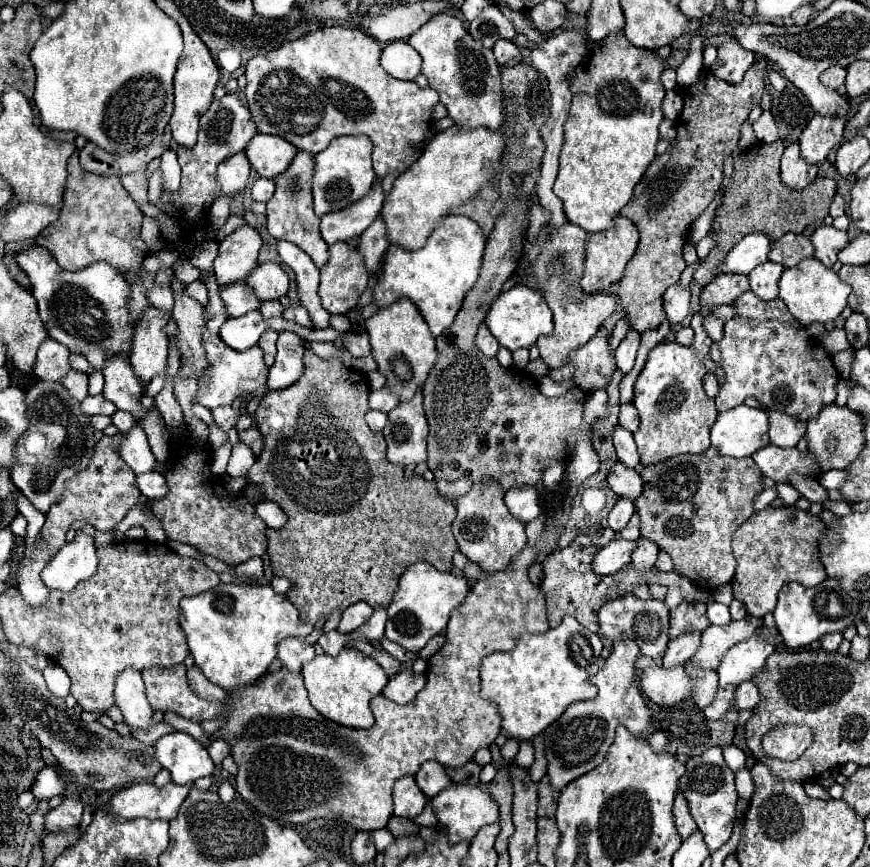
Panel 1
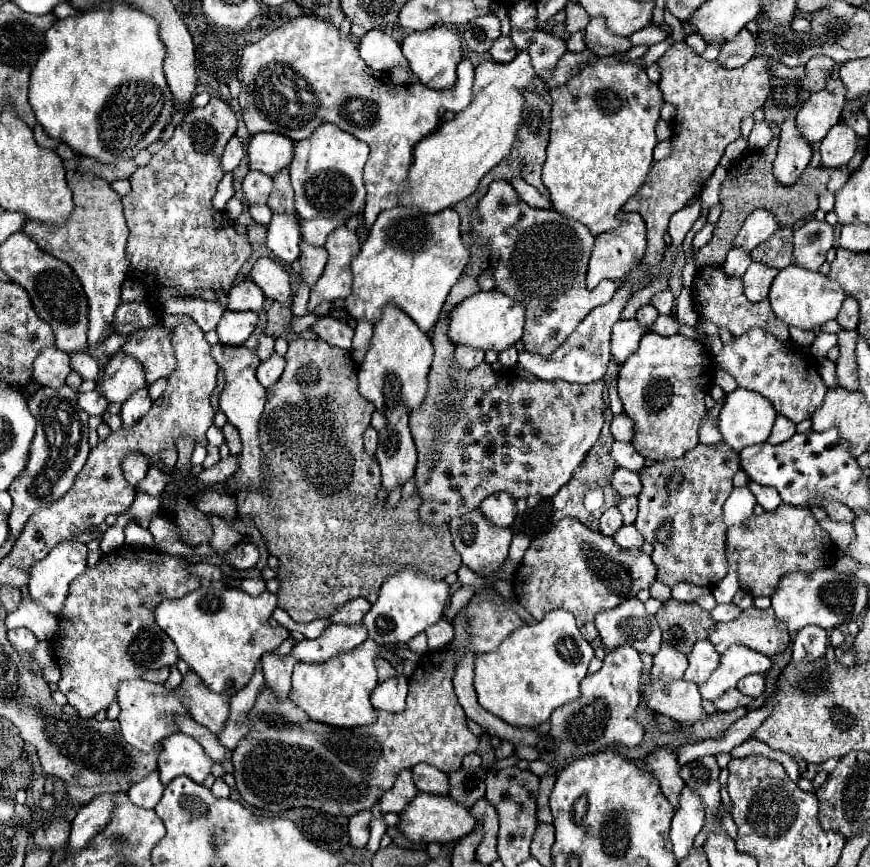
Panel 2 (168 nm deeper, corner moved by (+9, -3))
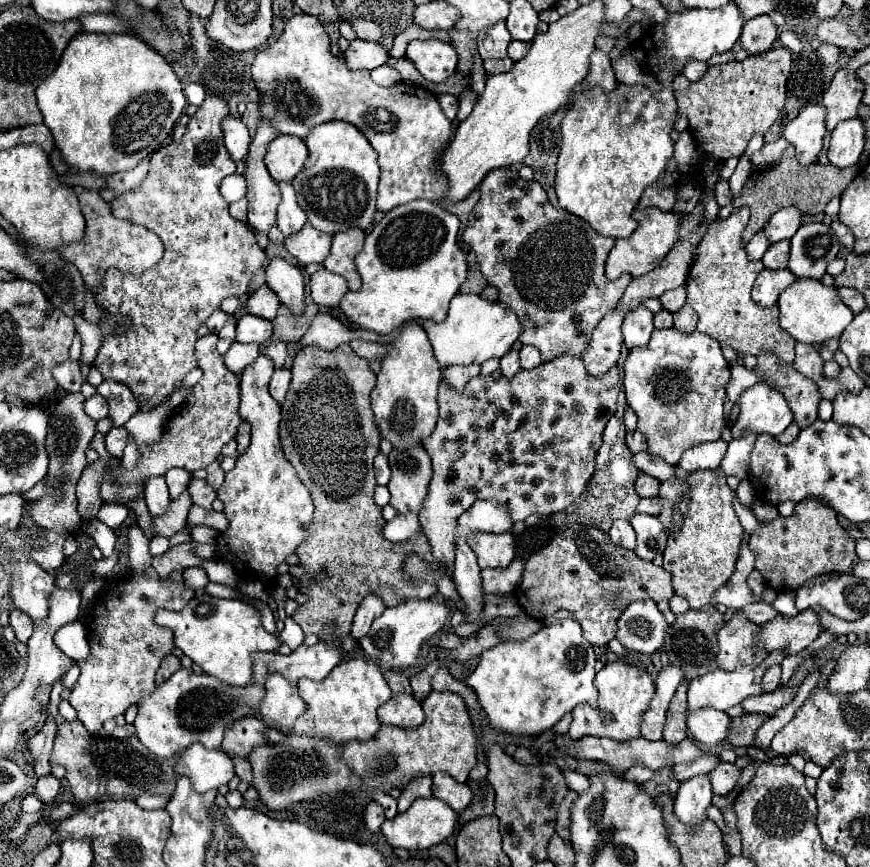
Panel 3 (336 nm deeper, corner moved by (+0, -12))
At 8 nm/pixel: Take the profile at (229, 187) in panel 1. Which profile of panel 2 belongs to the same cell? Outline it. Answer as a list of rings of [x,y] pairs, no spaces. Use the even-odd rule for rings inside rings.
[[[232,135],[232,139],[228,141],[228,145],[226,145],[226,149],[224,149],[224,155],[222,155],[222,169],[224,169],[226,173],[232,171],[232,169],[240,163],[242,155],[244,155],[242,143],[240,143],[238,135]]]

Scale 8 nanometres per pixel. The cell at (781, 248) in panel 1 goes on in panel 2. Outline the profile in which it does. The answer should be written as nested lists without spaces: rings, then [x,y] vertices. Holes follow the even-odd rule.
[[[778,229],[768,241],[760,243],[752,253],[752,259],[776,269],[784,269],[794,263],[792,259],[792,229]]]

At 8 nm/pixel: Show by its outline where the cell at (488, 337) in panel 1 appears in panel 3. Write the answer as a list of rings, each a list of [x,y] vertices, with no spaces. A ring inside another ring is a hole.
[[[469,364],[469,366],[449,366],[445,368],[443,372],[443,378],[445,382],[455,388],[455,390],[461,390],[471,378],[479,376],[481,374],[481,364]]]

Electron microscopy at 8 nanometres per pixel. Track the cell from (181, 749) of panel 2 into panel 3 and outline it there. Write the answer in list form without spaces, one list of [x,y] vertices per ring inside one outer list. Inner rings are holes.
[[[191,744],[173,770],[179,776],[187,776],[197,792],[219,788],[235,776],[233,762],[223,750],[209,750],[201,744]]]

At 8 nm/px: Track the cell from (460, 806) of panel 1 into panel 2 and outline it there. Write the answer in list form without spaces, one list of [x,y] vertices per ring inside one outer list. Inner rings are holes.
[[[418,793],[412,803],[398,815],[398,831],[408,837],[414,843],[448,843],[458,841],[464,835],[468,835],[474,829],[474,817],[468,813],[466,807],[458,805],[448,795],[430,795],[430,793]]]

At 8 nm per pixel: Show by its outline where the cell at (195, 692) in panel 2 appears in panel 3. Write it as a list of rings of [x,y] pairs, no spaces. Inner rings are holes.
[[[253,716],[235,720],[225,728],[225,738],[223,738],[221,750],[247,758],[251,748],[265,744],[263,730],[265,730],[265,724]]]

